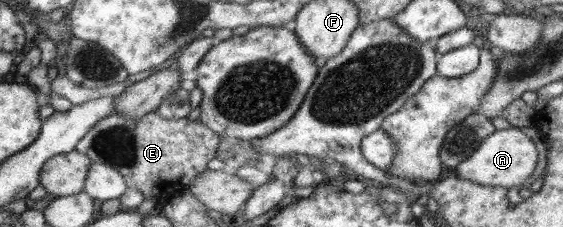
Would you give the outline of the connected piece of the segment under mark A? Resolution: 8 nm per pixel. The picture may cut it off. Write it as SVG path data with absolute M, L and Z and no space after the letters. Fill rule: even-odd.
M510 127L496 130L483 140L471 156L456 166L455 175L483 186L520 188L537 168L537 156L539 153L535 143L521 129Z

